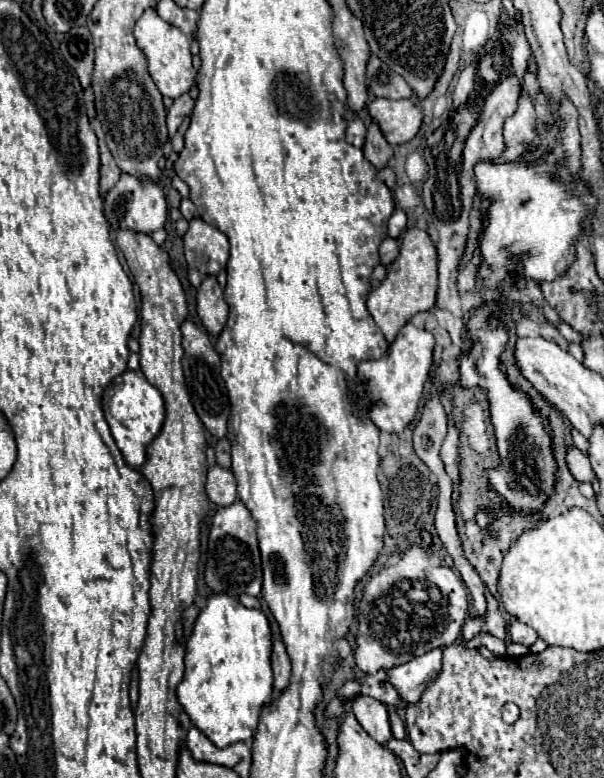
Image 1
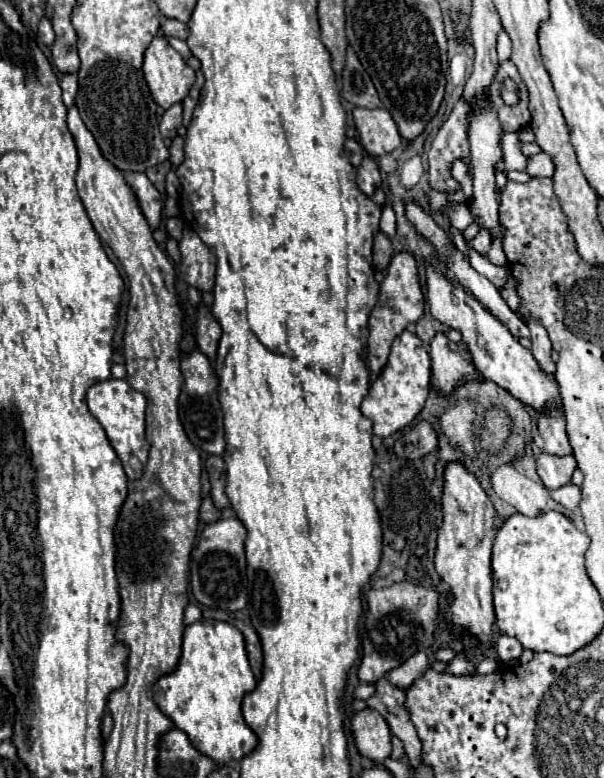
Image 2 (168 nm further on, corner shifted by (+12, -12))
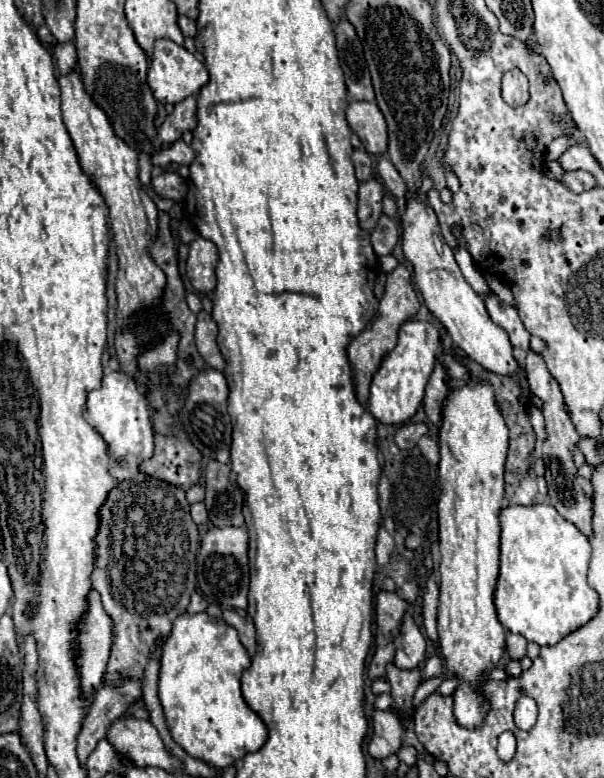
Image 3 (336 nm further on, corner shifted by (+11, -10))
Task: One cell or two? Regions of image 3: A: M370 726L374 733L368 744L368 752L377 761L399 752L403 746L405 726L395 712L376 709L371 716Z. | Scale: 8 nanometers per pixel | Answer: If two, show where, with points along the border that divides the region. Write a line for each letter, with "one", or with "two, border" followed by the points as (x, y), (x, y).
A: one

